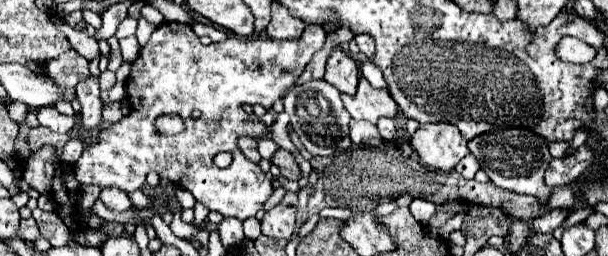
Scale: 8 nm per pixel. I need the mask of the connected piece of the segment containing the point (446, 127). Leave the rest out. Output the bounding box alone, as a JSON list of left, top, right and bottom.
[412,123,470,171]

